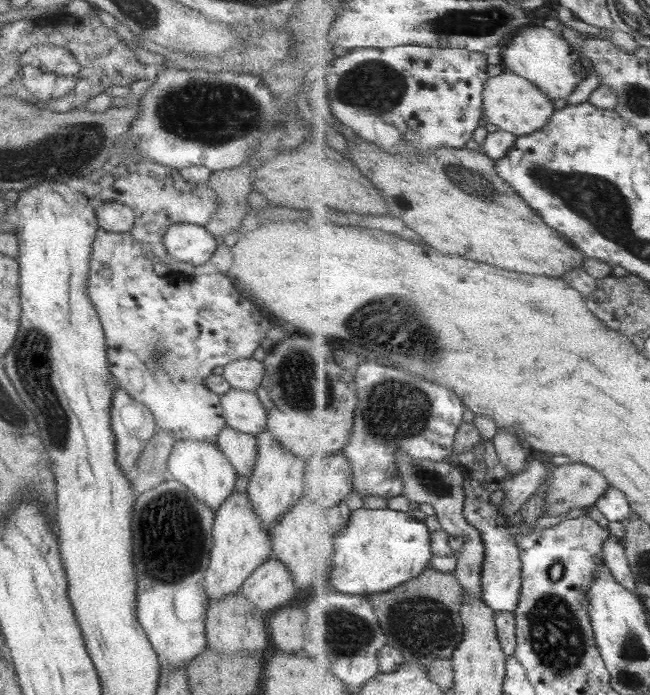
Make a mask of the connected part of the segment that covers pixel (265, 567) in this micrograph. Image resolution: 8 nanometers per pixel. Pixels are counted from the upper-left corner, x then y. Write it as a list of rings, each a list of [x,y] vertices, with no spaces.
[[[268,558],[242,583],[240,592],[267,616],[275,610],[287,606],[287,602],[297,602],[299,595],[291,581],[291,574],[279,560]]]

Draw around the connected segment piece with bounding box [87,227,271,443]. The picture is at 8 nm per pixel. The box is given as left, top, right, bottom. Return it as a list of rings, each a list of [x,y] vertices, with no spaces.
[[[98,227],[97,232],[95,232],[89,259],[87,296],[91,300],[91,304],[93,304],[93,308],[95,308],[101,323],[109,372],[115,378],[116,384],[123,388],[133,400],[140,402],[149,409],[156,426],[159,426],[160,430],[167,432],[176,441],[199,440],[201,442],[215,443],[219,430],[226,424],[223,418],[223,409],[219,406],[219,395],[211,392],[203,385],[203,378],[207,378],[211,374],[211,370],[217,368],[217,366],[223,367],[227,362],[233,362],[233,360],[239,358],[250,358],[255,348],[259,346],[261,339],[266,337],[265,332],[271,328],[269,320],[265,316],[261,316],[257,306],[249,302],[249,297],[244,297],[239,292],[240,288],[231,283],[227,276],[217,271],[209,271],[198,276],[191,275],[187,280],[177,280],[177,282],[171,280],[171,276],[157,275],[153,271],[151,261],[141,253],[141,243],[133,240],[128,232],[107,232],[107,230],[103,230],[101,227]]]

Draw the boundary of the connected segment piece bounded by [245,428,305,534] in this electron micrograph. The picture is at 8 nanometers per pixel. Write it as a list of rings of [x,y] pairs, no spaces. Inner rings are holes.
[[[263,428],[261,432],[257,436],[255,436],[256,440],[256,456],[255,456],[255,462],[253,462],[253,468],[250,474],[247,478],[247,488],[246,488],[246,496],[247,500],[249,500],[249,504],[251,504],[251,510],[255,512],[255,515],[257,518],[259,518],[260,524],[267,529],[267,534],[269,534],[269,529],[272,528],[272,525],[275,525],[275,521],[279,521],[281,517],[284,516],[284,513],[287,512],[289,508],[291,508],[291,504],[295,504],[299,498],[303,496],[303,479],[304,479],[304,468],[305,468],[305,462],[299,458],[299,456],[293,456],[291,452],[287,452],[283,446],[279,442],[271,436],[270,432],[267,432],[266,428]]]

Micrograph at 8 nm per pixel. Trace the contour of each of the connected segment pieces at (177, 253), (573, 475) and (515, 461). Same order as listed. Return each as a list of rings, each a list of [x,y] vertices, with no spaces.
[[[189,223],[168,226],[162,244],[171,260],[187,262],[193,266],[206,266],[217,248],[217,242],[210,232],[203,226]]]
[[[577,462],[553,465],[546,486],[548,491],[543,494],[547,505],[538,512],[547,516],[550,513],[559,514],[566,509],[596,506],[609,487],[607,477],[591,465]]]
[[[499,428],[497,436],[493,438],[498,457],[506,465],[507,470],[511,474],[519,474],[526,470],[530,458],[525,456],[525,446],[521,446],[523,442],[519,442],[519,438],[515,434],[511,434],[507,428]]]

